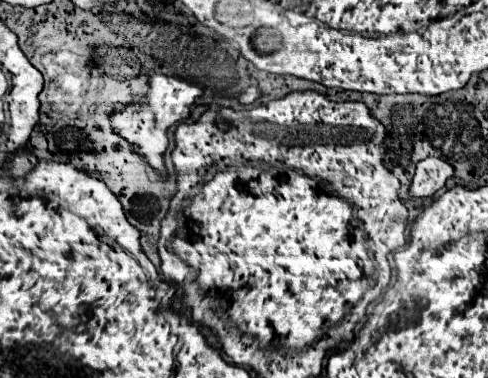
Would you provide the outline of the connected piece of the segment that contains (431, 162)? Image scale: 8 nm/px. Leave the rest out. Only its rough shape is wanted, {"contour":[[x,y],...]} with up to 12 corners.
{"contour":[[428,157],[416,165],[410,193],[432,197],[454,167]]}

